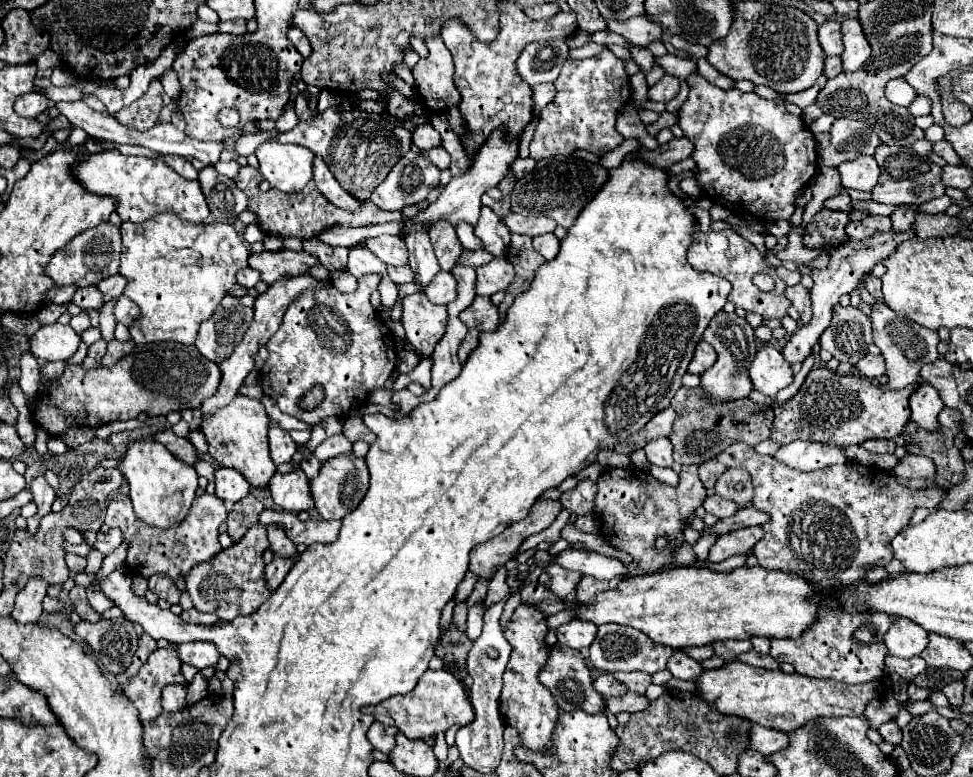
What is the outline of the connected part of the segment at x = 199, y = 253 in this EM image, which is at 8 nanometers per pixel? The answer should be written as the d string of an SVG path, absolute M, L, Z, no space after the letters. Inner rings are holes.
M158 214L150 222L134 224L124 222L122 232L122 262L120 274L128 280L124 294L140 306L140 316L132 322L130 334L136 344L152 342L178 342L194 344L198 328L208 320L218 308L220 300L236 286L236 272L248 266L250 250L246 240L240 238L234 226L230 224L188 224L170 214Z

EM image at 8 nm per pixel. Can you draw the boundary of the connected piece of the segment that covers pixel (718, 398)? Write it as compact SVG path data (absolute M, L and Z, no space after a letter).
M720 310L710 320L710 324L704 332L704 340L718 354L716 364L700 376L700 386L704 390L706 400L712 404L726 404L726 402L732 402L738 398L748 398L750 392L754 390L750 376L748 376L748 368L750 368L750 362L758 350L756 338L754 338L754 328L744 318L740 318L736 314L726 314L724 310Z

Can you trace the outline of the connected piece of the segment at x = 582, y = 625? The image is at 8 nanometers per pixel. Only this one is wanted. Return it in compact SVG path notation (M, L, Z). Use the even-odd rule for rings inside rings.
M570 620L558 628L558 644L570 646L574 650L580 650L584 646L590 646L596 638L596 626L594 622L586 620Z

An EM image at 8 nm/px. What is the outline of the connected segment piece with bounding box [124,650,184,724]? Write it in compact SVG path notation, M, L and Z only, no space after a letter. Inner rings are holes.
M156 650L148 656L148 662L140 672L124 686L126 698L140 712L140 722L152 722L162 714L160 690L172 682L184 682L180 674L180 664L176 650Z

